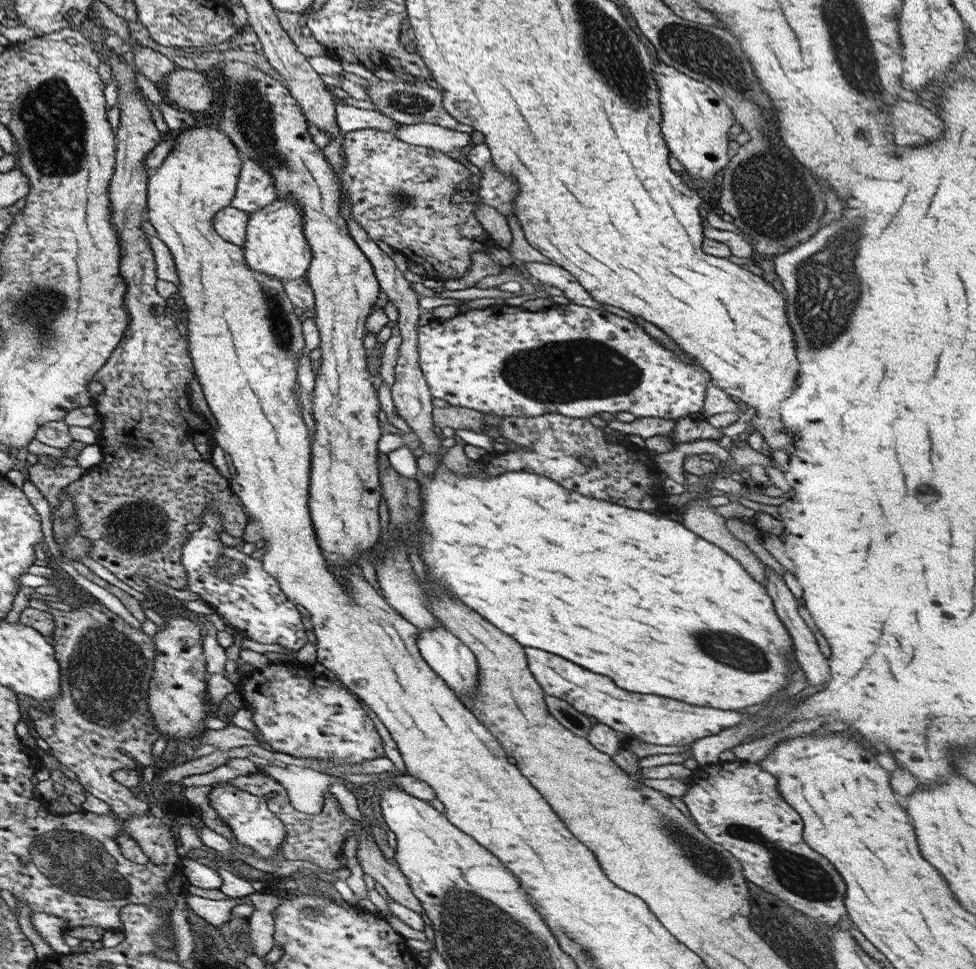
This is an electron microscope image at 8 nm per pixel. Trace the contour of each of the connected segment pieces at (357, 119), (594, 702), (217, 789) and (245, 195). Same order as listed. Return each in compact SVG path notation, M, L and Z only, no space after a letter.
M332 95L335 120L341 133L359 129L377 129L385 132L397 132L397 122L375 110L365 110L337 103Z
M523 648L526 665L544 694L564 700L577 712L593 716L596 722L605 724L614 731L623 732L631 738L639 738L647 744L681 746L691 744L698 738L711 736L731 727L739 721L749 719L753 714L719 710L711 707L690 705L683 701L660 697L655 694L641 694L620 689L609 677L593 674L536 648Z
M215 782L211 785L211 792L207 794L209 805L217 811L217 815L229 825L235 841L241 845L253 849L253 854L257 857L264 857L275 860L282 860L279 856L279 843L285 837L285 828L281 824L281 820L267 808L267 796L253 796L233 788L231 784L226 782Z
M242 158L241 168L230 205L247 213L271 203L275 199L273 178L265 167L257 166L253 159Z

